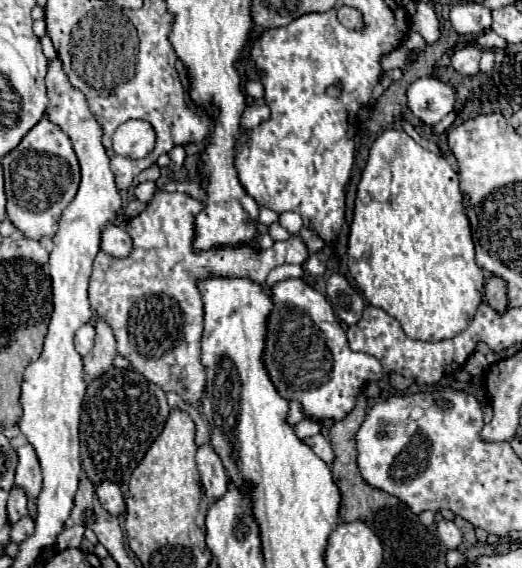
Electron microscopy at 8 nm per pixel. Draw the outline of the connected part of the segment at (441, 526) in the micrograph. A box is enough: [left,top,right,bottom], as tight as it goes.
[437,519,463,549]

